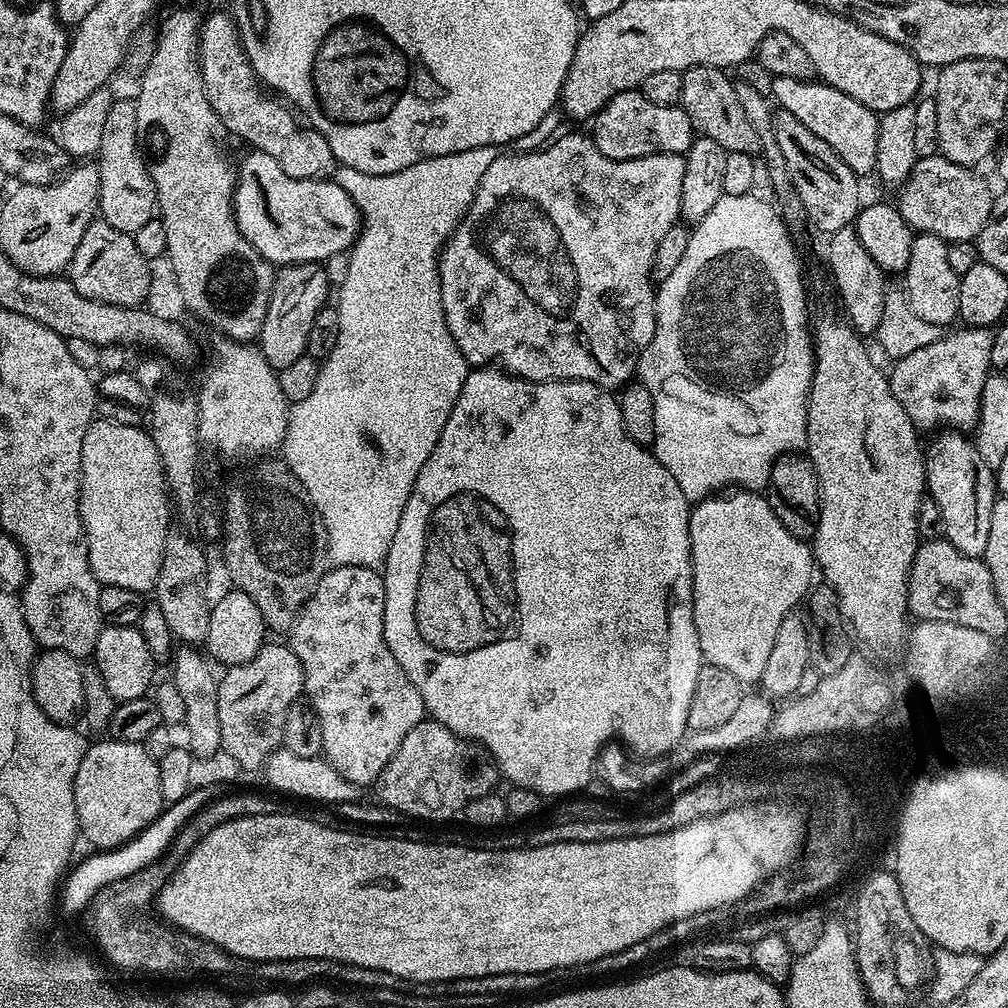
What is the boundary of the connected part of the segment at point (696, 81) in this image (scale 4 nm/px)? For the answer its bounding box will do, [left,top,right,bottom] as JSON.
[679,66,760,154]

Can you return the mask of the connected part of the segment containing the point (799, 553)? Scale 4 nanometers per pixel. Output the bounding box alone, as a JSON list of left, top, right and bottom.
[688,490,813,685]

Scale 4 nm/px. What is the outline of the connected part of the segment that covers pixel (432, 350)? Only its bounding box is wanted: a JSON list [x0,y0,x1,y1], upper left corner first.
[282,146,502,569]

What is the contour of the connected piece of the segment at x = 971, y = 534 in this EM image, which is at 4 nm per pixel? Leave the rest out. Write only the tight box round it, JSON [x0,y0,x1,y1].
[926,430,998,557]

